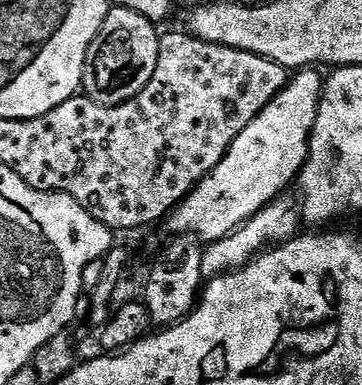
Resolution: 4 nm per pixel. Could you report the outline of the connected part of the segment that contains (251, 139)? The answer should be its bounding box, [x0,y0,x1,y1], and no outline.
[167,69,323,245]

